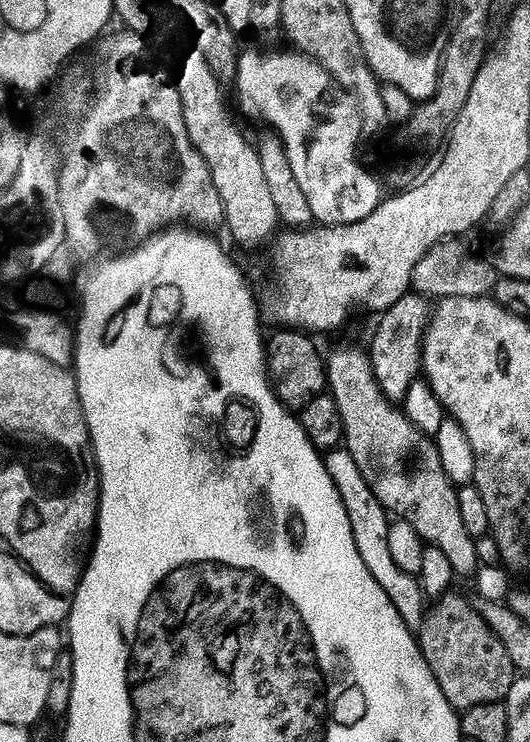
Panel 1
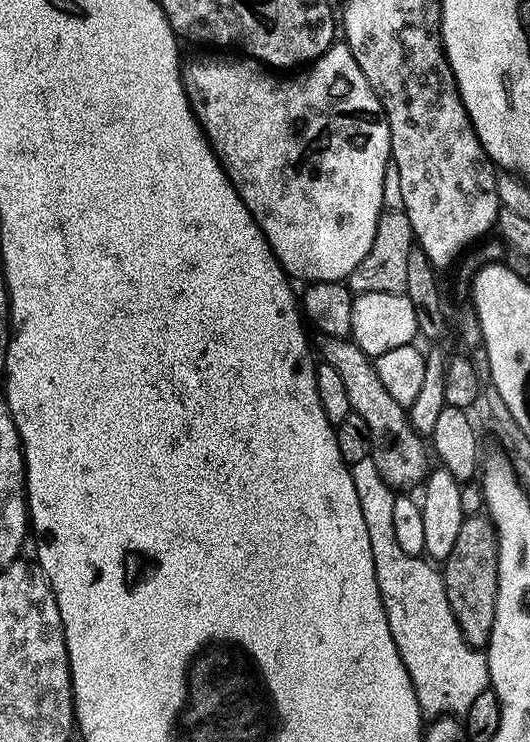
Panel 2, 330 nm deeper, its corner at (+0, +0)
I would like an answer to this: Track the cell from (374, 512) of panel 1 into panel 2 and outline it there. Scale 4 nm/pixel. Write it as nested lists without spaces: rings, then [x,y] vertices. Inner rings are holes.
[[[371,455],[350,465],[354,478],[354,490],[358,490],[358,506],[362,506],[362,519],[366,522],[366,534],[370,534],[370,554],[374,558],[374,574],[378,582],[378,594],[386,610],[390,634],[398,646],[398,654],[410,674],[414,694],[420,703],[421,713],[435,718],[441,714],[463,714],[467,712],[470,702],[478,698],[488,687],[488,657],[479,648],[471,648],[450,610],[446,598],[446,586],[441,569],[424,556],[411,556],[398,546],[398,537],[394,535],[394,502],[397,493],[391,484],[385,482],[378,474]]]

